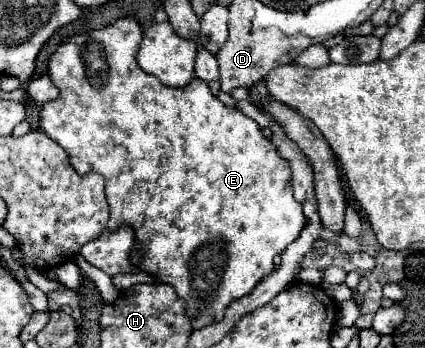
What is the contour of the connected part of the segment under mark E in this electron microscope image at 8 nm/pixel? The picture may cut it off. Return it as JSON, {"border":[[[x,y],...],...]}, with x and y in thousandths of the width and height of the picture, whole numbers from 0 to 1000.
{"border":[[[294,46],[294,52],[280,52],[275,63],[247,75],[242,86],[219,86],[209,98],[172,103],[158,121],[139,126],[134,149],[115,167],[115,224],[139,253],[139,282],[101,299],[92,362],[115,397],[125,397],[148,431],[158,431],[158,443],[167,448],[167,477],[181,494],[233,494],[247,506],[247,517],[252,517],[247,557],[252,557],[252,580],[261,598],[256,655],[266,661],[285,644],[304,644],[318,661],[318,678],[322,678],[318,736],[327,747],[318,759],[332,776],[365,787],[374,799],[374,810],[402,816],[412,828],[412,839],[440,868],[440,897],[449,908],[454,943],[468,948],[496,925],[515,925],[544,862],[581,851],[619,793],[642,782],[642,770],[647,770],[642,741],[652,730],[661,730],[685,695],[699,690],[699,678],[708,672],[713,644],[718,644],[718,615],[713,615],[713,586],[689,569],[680,460],[671,460],[652,437],[638,397],[628,397],[619,385],[609,356],[591,351],[558,310],[520,299],[496,270],[492,247],[468,224],[454,224],[431,253],[398,253],[398,247],[384,247],[369,224],[336,207],[322,184],[322,144],[332,132],[332,115],[336,115],[332,69],[313,46]]]}

